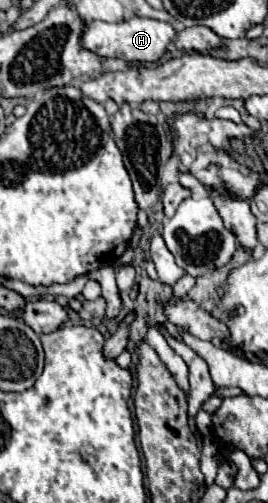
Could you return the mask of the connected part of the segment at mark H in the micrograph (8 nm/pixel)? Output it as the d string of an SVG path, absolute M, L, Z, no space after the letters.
M132 18L124 20L120 24L108 24L108 22L90 22L88 30L82 36L82 46L108 58L122 58L126 62L158 62L174 42L178 30L160 20L152 18Z

